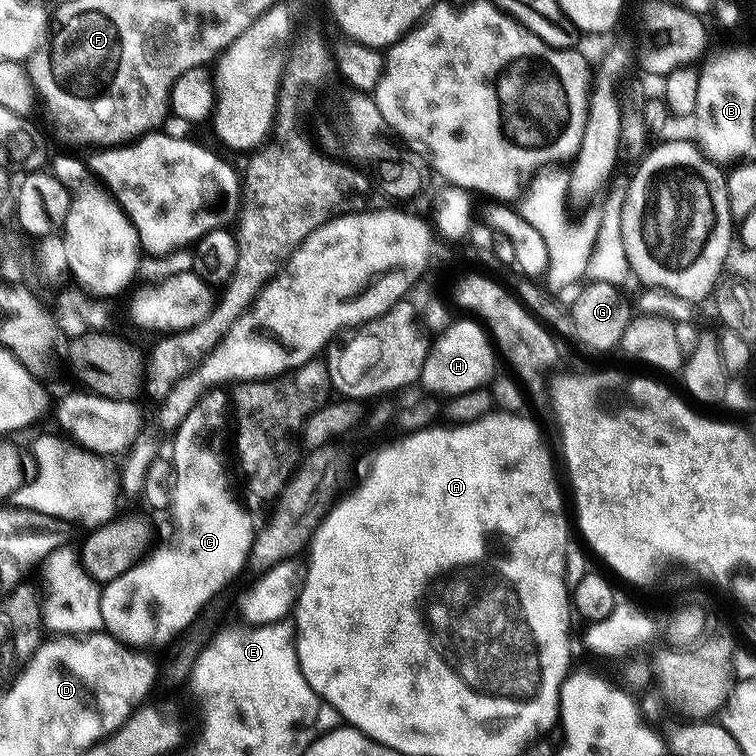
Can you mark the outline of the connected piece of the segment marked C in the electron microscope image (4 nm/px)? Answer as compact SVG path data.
M207 391L200 399L204 404L198 401L172 436L170 459L174 479L170 485L170 505L172 504L172 520L176 523L176 536L180 541L177 544L166 544L162 548L155 547L151 554L145 555L133 568L126 570L126 574L103 585L100 594L104 628L109 636L121 640L129 648L164 648L172 639L171 644L186 633L196 616L220 596L219 592L241 569L245 569L257 533L257 529L252 526L251 514L232 493L228 468L224 465L224 440L220 435L224 432L224 423L227 420L229 423L230 420L229 393L224 391L222 395L214 396L211 391Z

